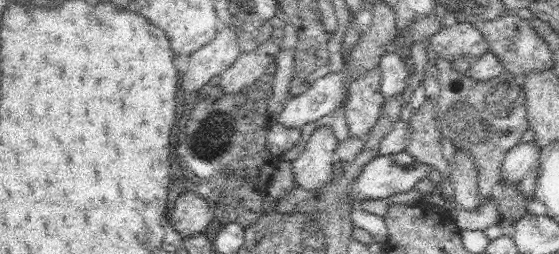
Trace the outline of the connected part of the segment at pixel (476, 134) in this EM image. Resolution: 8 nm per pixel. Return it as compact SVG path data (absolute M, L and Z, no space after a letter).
M437 69L435 75L449 75L457 83L439 83L440 97L435 104L437 126L441 138L448 137L456 150L465 150L475 160L478 170L477 197L482 206L502 179L501 167L505 154L520 143L528 129L526 95L520 79L505 69L493 79L477 81L466 73L457 71L457 77L451 71Z

